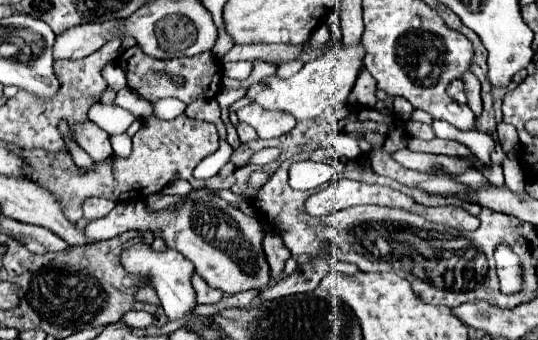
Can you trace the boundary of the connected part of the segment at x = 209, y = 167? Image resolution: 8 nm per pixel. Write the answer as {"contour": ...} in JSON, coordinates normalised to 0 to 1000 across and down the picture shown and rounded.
{"contour":[[[409,412],[409,435],[405,435],[394,459],[379,465],[379,471],[361,494],[361,518],[364,518],[364,524],[375,524],[375,529],[401,518],[401,512],[409,506],[409,494],[424,476],[428,453],[431,453],[431,429],[428,429],[420,412]]]}

